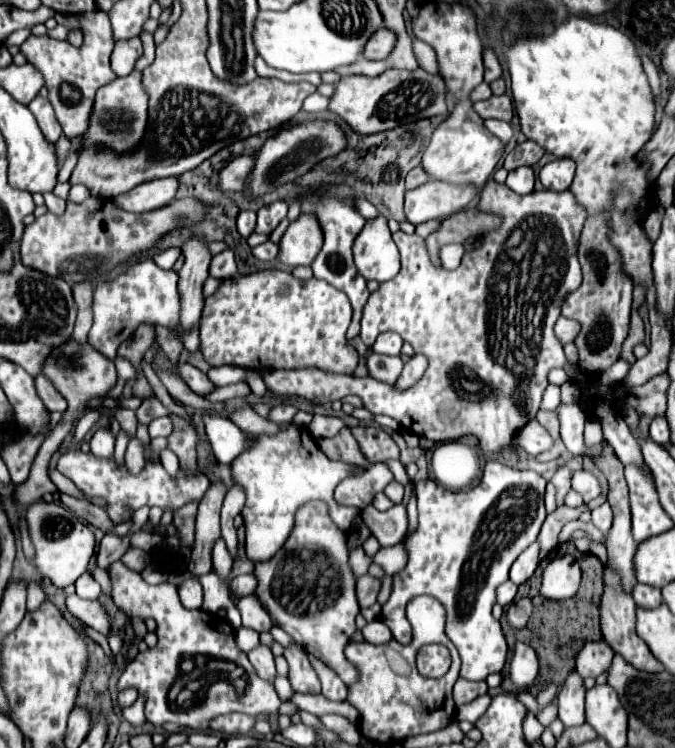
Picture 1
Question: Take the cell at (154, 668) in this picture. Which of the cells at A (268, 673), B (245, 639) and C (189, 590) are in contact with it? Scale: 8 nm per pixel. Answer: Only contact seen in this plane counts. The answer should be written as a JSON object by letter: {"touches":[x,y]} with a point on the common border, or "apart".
{"A":{"touches":[256,671]},"B":{"touches":[236,644]},"C":{"touches":[183,604]}}

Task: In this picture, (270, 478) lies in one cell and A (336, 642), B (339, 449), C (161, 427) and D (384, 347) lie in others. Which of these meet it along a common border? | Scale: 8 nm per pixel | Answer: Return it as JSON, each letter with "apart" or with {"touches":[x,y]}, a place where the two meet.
{"A":{"touches":[293,526]},"B":{"touches":[334,459]},"C":"apart","D":"apart"}

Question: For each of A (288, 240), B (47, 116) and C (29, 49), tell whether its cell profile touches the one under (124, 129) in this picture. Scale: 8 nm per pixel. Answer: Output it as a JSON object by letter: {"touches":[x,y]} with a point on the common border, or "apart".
{"A":"apart","B":"apart","C":{"touches":[93,105]}}

